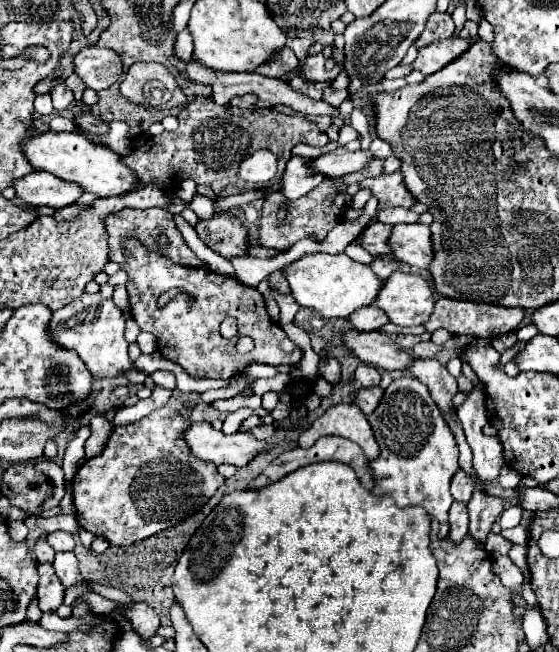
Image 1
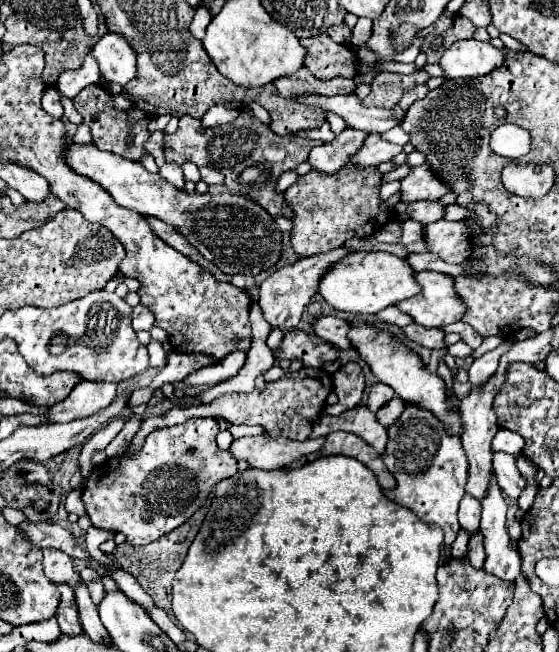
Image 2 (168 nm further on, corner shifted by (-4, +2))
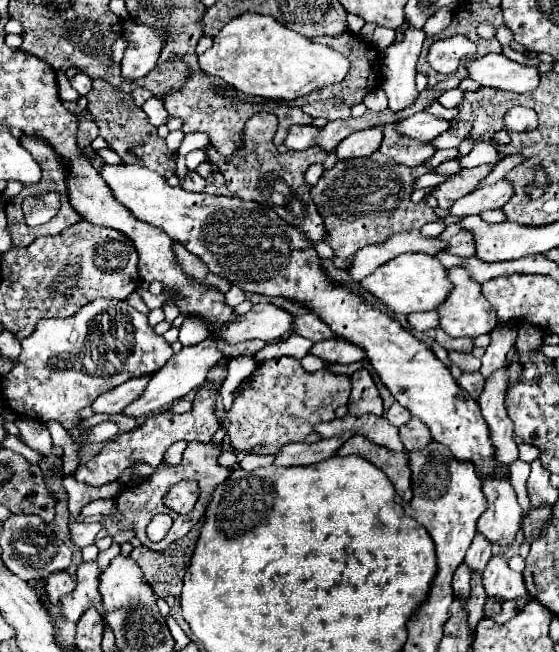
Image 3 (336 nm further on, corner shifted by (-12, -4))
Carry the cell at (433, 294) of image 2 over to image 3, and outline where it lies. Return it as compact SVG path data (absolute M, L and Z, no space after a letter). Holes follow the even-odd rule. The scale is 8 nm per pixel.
M450 268L448 270L448 278L450 278L450 282L452 282L454 288L448 294L448 298L436 308L438 318L440 318L440 328L448 336L452 336L452 338L456 338L456 336L476 338L476 336L488 334L492 328L496 328L494 310L492 310L490 302L484 298L484 294L480 292L480 284L474 282L464 268Z

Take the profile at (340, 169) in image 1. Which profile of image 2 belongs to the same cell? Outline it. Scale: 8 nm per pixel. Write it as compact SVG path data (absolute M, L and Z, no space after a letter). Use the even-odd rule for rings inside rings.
M370 134L366 138L364 146L360 148L360 152L356 156L352 156L350 164L376 166L376 164L382 164L382 162L390 162L400 152L402 152L402 146L390 144L390 142L382 140L378 134Z

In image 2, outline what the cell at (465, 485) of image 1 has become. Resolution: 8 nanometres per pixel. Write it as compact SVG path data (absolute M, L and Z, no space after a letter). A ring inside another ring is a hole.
M466 494L460 502L458 520L460 520L462 530L466 530L470 536L478 534L480 532L480 502Z

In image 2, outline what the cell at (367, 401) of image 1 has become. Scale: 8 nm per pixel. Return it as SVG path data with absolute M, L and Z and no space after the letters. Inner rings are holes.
M394 396L386 406L382 406L378 412L376 412L376 418L378 418L378 422L382 424L382 426L392 426L398 418L400 418L400 412L404 412L404 402L398 398L398 396Z

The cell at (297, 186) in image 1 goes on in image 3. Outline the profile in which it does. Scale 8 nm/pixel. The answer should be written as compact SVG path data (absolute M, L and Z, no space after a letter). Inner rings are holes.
M380 128L360 130L360 132L354 132L352 136L344 138L338 144L336 156L338 156L338 160L370 156L370 154L374 154L380 148L380 142L382 142L382 130Z

